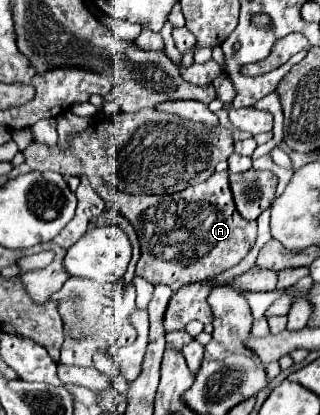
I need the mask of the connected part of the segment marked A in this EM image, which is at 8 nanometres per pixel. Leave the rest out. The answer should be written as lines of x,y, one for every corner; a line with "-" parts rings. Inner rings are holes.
215,172
205,182
177,194
133,196
109,186
95,186
109,208
119,210
137,230
141,258
137,274
151,284
163,282
173,292
189,282
201,282
239,264
257,236
257,222
241,218
229,190
229,174

